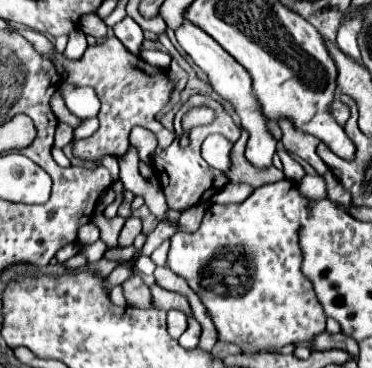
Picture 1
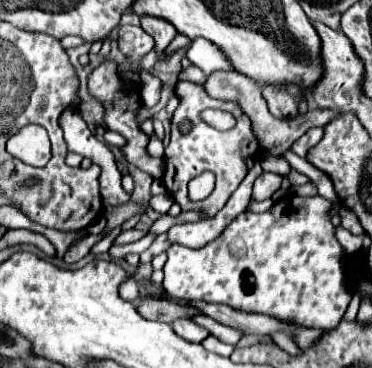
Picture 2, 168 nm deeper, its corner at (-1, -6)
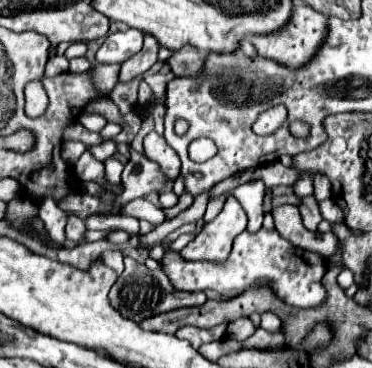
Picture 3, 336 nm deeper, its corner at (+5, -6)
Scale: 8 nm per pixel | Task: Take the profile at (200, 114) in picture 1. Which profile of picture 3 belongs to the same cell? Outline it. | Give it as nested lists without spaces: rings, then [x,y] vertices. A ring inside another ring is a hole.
[[[147,135],[145,137],[145,143],[143,143],[143,153],[147,159],[151,159],[153,163],[159,165],[161,173],[167,177],[164,183],[164,187],[160,191],[159,195],[168,193],[173,190],[175,177],[179,175],[179,169],[181,169],[181,163],[177,159],[177,153],[165,143],[163,137],[159,135]]]

